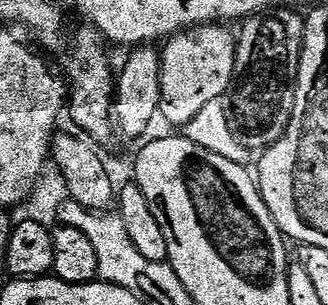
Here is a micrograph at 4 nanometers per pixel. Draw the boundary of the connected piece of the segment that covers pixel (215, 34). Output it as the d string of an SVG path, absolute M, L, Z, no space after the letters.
M214 22L211 24L198 24L195 28L187 28L176 32L164 41L163 47L160 49L161 54L161 111L160 115L165 116L165 120L169 124L174 124L174 129L184 129L187 122L191 122L191 118L195 118L195 114L199 114L199 110L203 110L203 106L207 106L207 102L215 102L222 99L228 93L229 87L233 85L233 71L235 70L235 62L237 61L237 36L229 33L224 23Z

